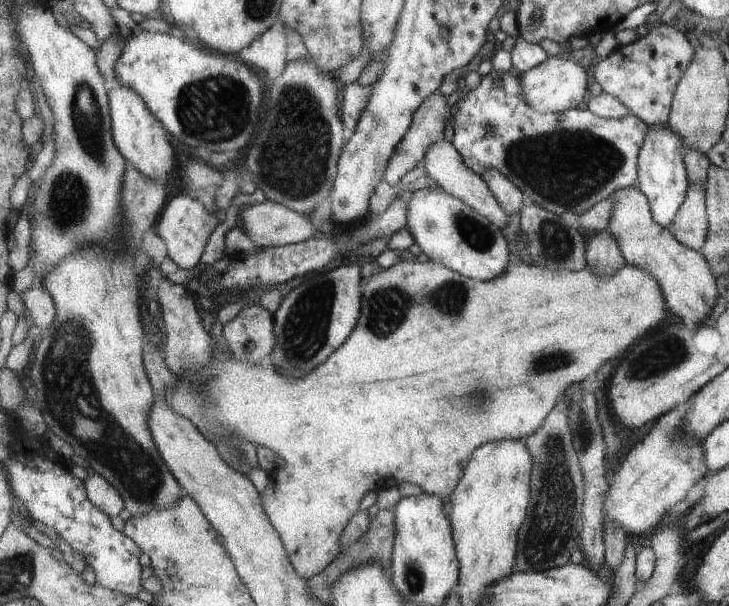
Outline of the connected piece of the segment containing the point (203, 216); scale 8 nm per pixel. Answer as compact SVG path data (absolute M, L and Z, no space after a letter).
M181 194L173 197L162 210L158 221L158 232L166 245L167 255L177 266L198 268L202 262L202 254L206 253L210 236L219 223L217 216L205 210L205 206L199 200Z

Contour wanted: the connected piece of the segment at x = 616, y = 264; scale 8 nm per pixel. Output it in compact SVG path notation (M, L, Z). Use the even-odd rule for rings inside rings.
M607 229L591 234L586 248L588 267L598 274L611 275L624 266L618 241Z

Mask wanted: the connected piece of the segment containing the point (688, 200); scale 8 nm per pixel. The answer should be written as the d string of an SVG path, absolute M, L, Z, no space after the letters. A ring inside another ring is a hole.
M697 185L686 191L681 208L670 226L666 228L682 246L700 251L707 235L704 190Z

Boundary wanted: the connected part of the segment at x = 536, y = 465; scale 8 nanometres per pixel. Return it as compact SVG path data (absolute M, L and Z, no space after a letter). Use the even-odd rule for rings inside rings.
M565 394L543 427L525 439L533 456L533 470L527 522L519 534L519 558L513 566L517 573L563 567L571 562L573 552L582 547L585 478L568 424L568 411L568 397Z

